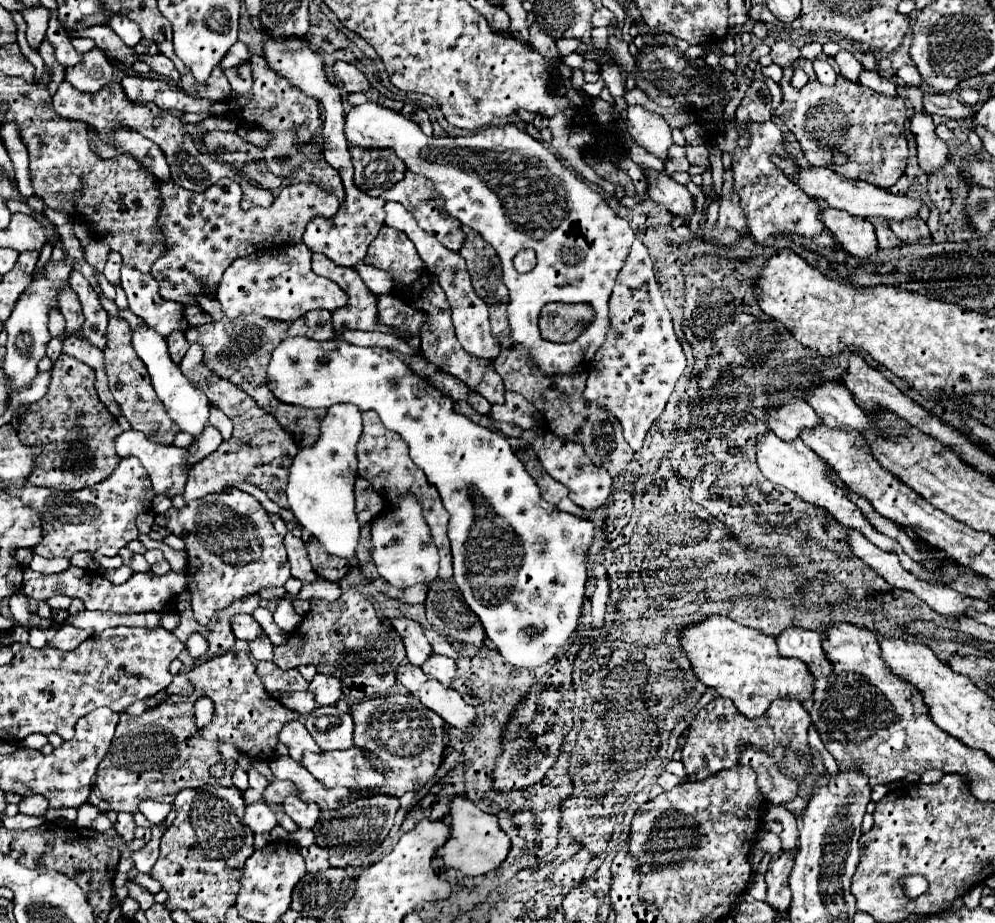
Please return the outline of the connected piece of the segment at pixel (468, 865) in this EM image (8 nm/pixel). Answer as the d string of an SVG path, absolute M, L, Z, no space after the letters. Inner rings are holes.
M455 797L451 801L451 837L449 841L437 851L437 855L445 861L447 869L457 869L465 875L483 875L497 869L511 851L511 839L499 827L497 815L489 815L481 811L475 803L465 797Z

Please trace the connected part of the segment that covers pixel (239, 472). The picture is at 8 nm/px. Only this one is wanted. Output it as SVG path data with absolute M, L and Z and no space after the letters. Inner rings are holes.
M193 343L187 351L187 355L183 357L181 361L181 371L185 373L185 377L189 377L189 381L193 381L193 385L197 385L197 389L201 389L207 397L209 397L209 403L215 405L217 409L221 409L231 421L233 421L233 435L229 441L221 443L219 449L211 455L207 455L205 459L201 459L199 463L195 463L191 469L189 469L189 477L187 477L187 485L185 485L185 491L183 491L183 499L185 503L193 501L193 499L201 499L209 493L221 493L225 491L227 487L235 487L237 483L251 483L255 487L259 487L263 493L267 493L267 497L271 501L275 501L279 507L287 509L287 497L285 497L285 485L287 485L287 467L289 467L289 461L293 459L293 453L297 453L297 443L295 443L295 437L283 429L275 419L273 415L269 415L265 409L261 409L245 391L241 391L237 385L233 385L231 381L227 379L221 379L215 371L211 371L205 361L203 361L203 347L199 343Z

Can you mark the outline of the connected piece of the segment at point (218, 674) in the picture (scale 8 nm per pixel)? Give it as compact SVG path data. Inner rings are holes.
M227 651L205 661L187 671L187 679L193 685L191 695L169 695L139 717L121 713L113 749L109 749L109 757L101 761L101 769L97 769L97 781L93 783L89 803L101 811L121 813L137 811L137 805L145 799L171 803L181 789L197 789L213 783L231 787L237 767L233 759L225 761L225 775L219 781L209 775L209 767L221 761L219 745L231 743L243 755L271 761L283 725L299 719L297 711L291 711L265 691L255 673L255 661L243 651ZM201 695L213 699L215 705L215 717L205 729L197 729L193 721L193 703Z

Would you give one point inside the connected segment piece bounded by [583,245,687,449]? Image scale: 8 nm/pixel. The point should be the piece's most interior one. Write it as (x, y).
(643, 343)

